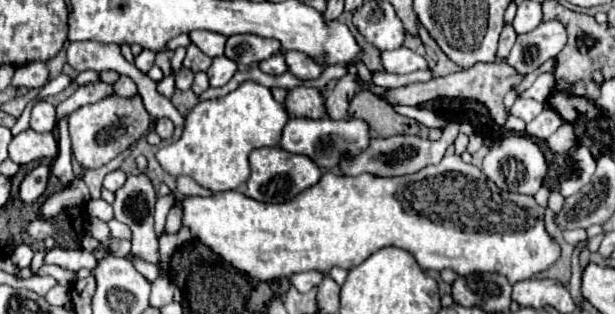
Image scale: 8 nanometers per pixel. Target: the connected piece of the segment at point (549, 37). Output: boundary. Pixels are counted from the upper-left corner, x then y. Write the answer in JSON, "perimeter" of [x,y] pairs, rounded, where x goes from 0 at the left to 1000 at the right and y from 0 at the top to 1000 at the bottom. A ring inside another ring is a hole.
{"perimeter":[[[881,67],[862,105],[842,111],[823,201],[842,232],[859,239],[888,188],[904,182],[920,143],[920,92],[911,67]]]}

